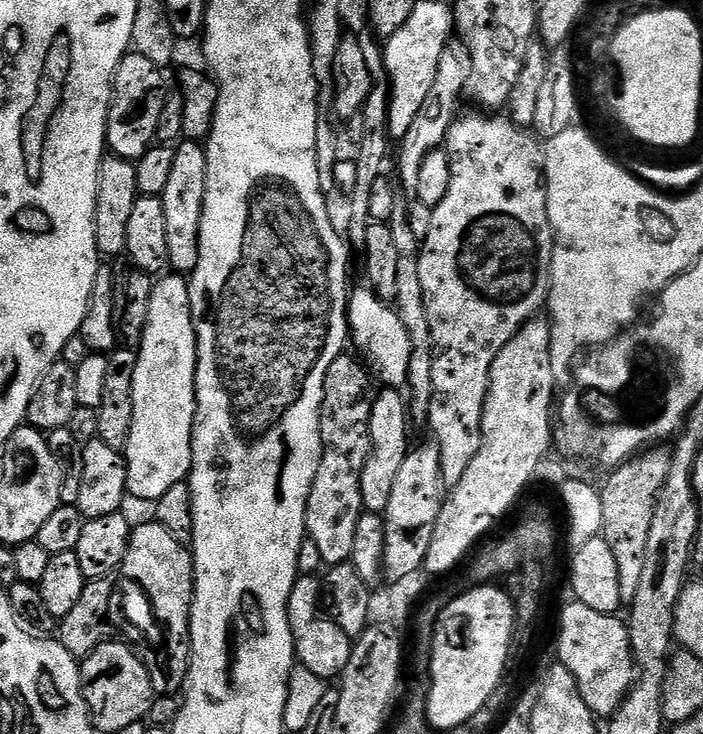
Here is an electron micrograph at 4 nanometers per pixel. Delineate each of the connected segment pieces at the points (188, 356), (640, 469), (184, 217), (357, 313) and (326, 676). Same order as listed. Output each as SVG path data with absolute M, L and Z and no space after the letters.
M180 274L168 275L161 275L152 285L150 310L146 314L146 326L134 366L134 418L130 438L122 450L128 463L128 496L149 502L160 500L170 486L185 483L192 470L192 431L196 421L196 327L190 310L188 280Z
M653 446L609 471L608 481L604 488L599 489L602 498L602 526L599 531L614 553L618 565L618 586L622 589L624 602L631 602L634 594L638 594L642 569L646 567L646 542L650 538L650 525L654 523L656 503L670 474L671 465L671 451L664 446Z
M184 140L175 145L175 150L174 166L162 197L166 210L166 250L168 263L177 273L191 274L198 266L198 234L206 194L205 145L195 140Z
M363 287L357 292L355 289L348 298L348 331L351 343L356 343L355 351L362 357L369 373L379 383L381 380L384 388L403 389L408 383L412 349L406 326L402 326L395 307L377 298L371 287Z
M297 575L288 599L288 621L299 667L318 674L326 682L332 682L343 676L352 657L354 640L341 630L331 615L320 613L320 600L322 604L321 581L316 576Z

